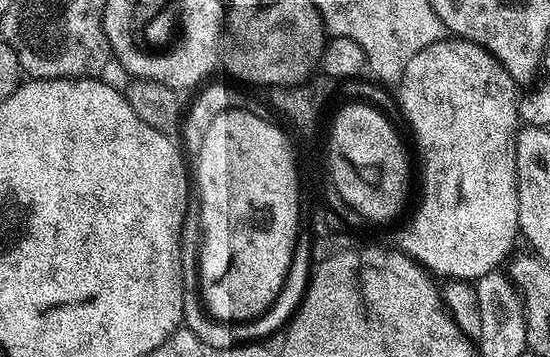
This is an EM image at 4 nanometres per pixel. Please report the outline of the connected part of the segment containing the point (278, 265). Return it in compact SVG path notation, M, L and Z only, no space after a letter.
M233 109L226 113L218 113L210 129L206 129L206 137L202 137L202 149L195 152L196 171L194 167L194 187L200 197L200 297L204 300L209 315L217 321L238 323L245 319L254 319L276 300L282 285L288 276L291 263L288 262L288 251L292 250L292 231L296 231L296 183L292 183L292 163L288 163L288 151L282 149L282 131L272 123L263 119L263 114L243 109Z

